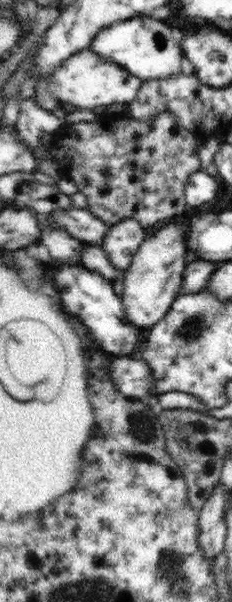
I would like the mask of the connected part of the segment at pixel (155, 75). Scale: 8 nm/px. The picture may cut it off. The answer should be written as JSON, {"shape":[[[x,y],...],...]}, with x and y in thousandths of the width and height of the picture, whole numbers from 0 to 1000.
{"shape":[[[612,28],[612,32],[560,32],[560,35],[504,35],[435,47],[384,71],[384,83],[414,91],[504,105],[517,111],[547,115],[569,125],[612,133],[698,131],[784,118],[776,96],[789,93],[789,81],[741,61],[746,48],[724,43],[690,28]]]}

